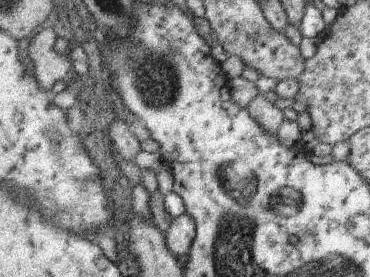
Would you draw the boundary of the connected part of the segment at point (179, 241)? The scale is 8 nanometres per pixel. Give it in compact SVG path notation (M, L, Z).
M186 212L174 218L167 232L167 244L178 258L182 258L184 255L192 254L196 237L197 222Z

